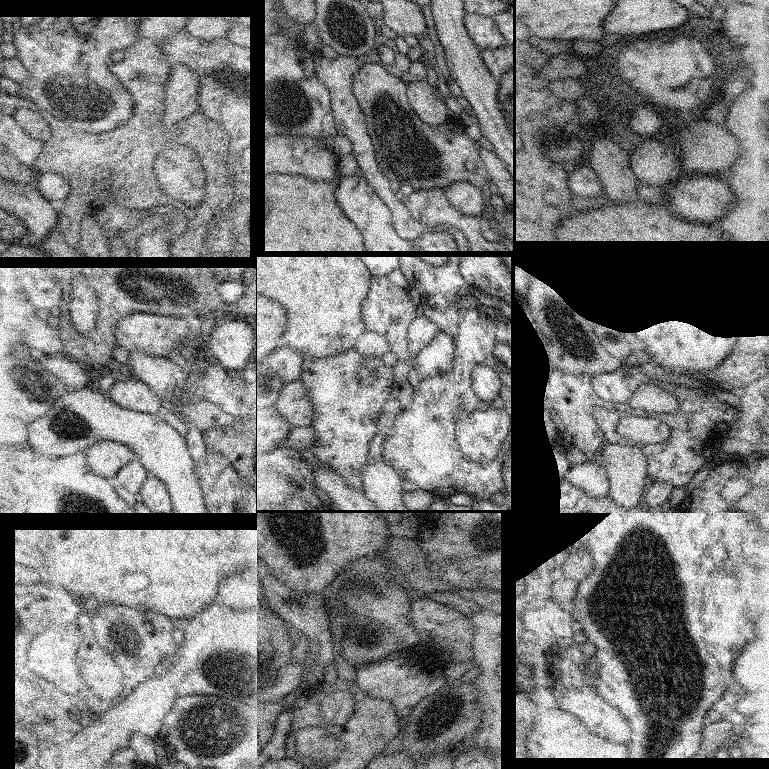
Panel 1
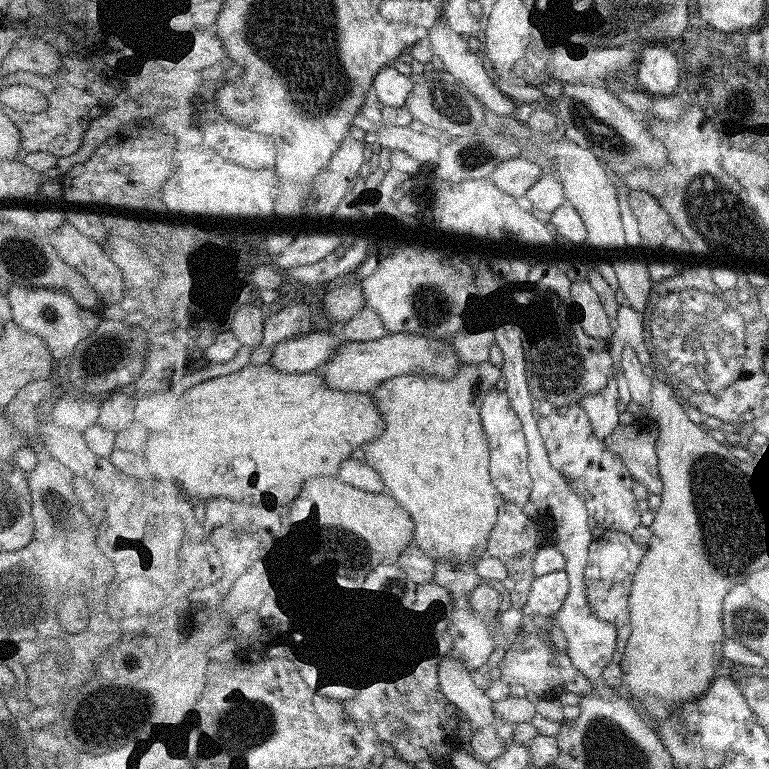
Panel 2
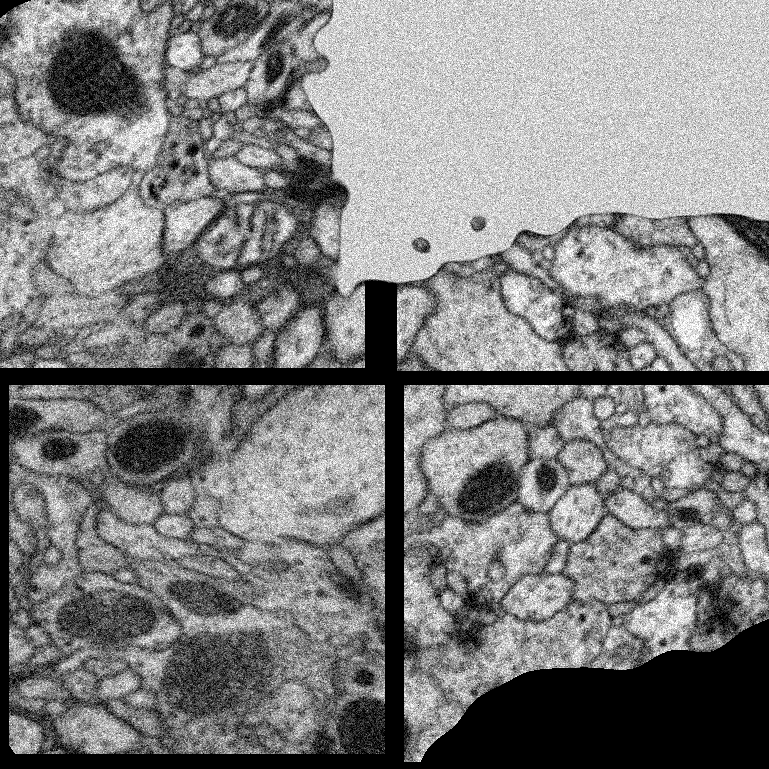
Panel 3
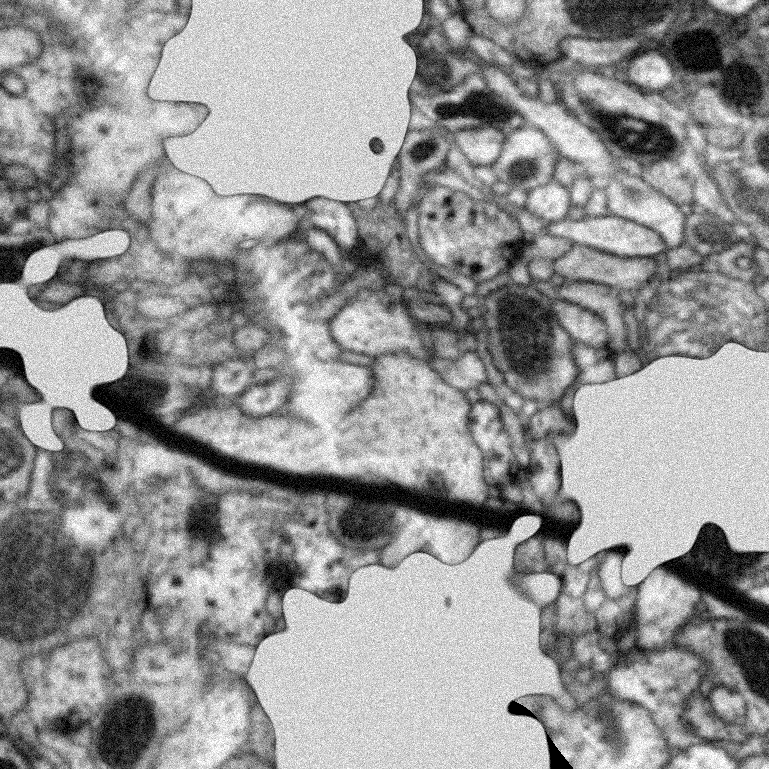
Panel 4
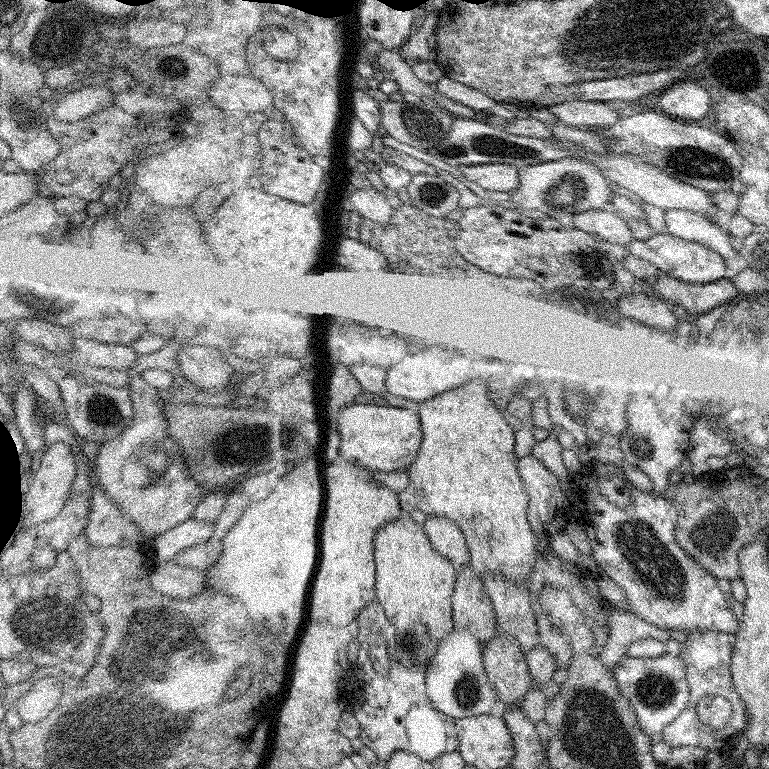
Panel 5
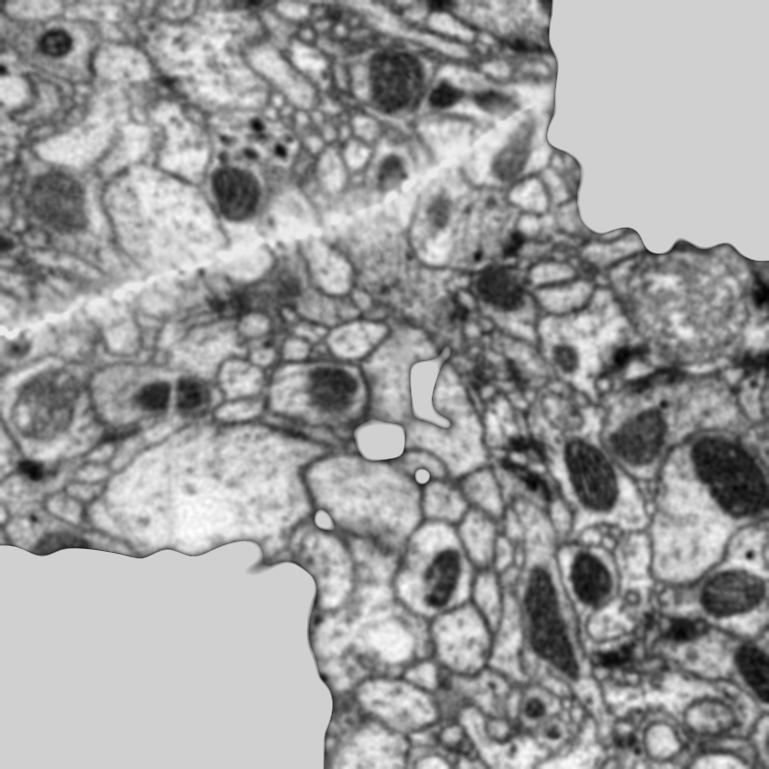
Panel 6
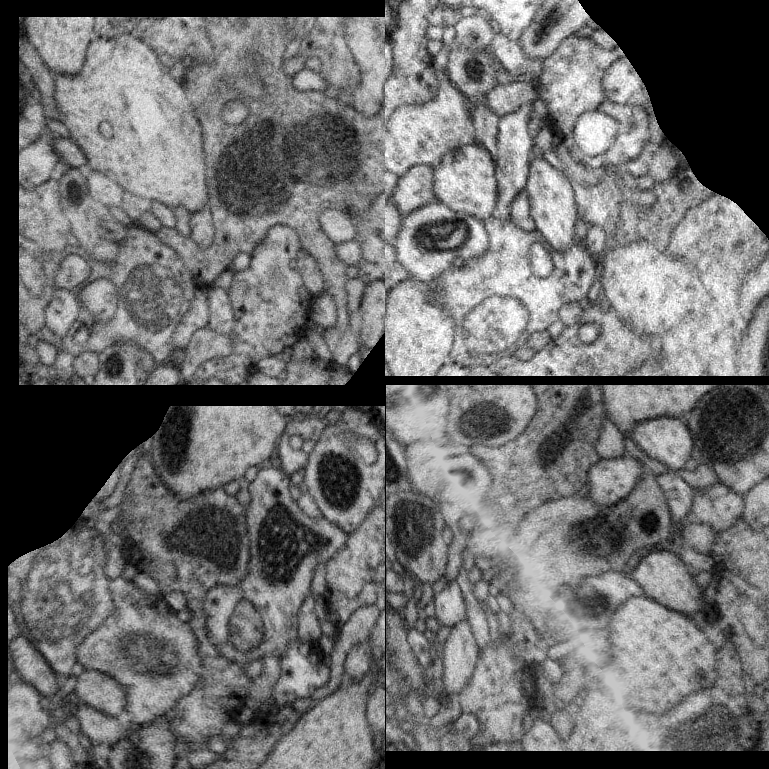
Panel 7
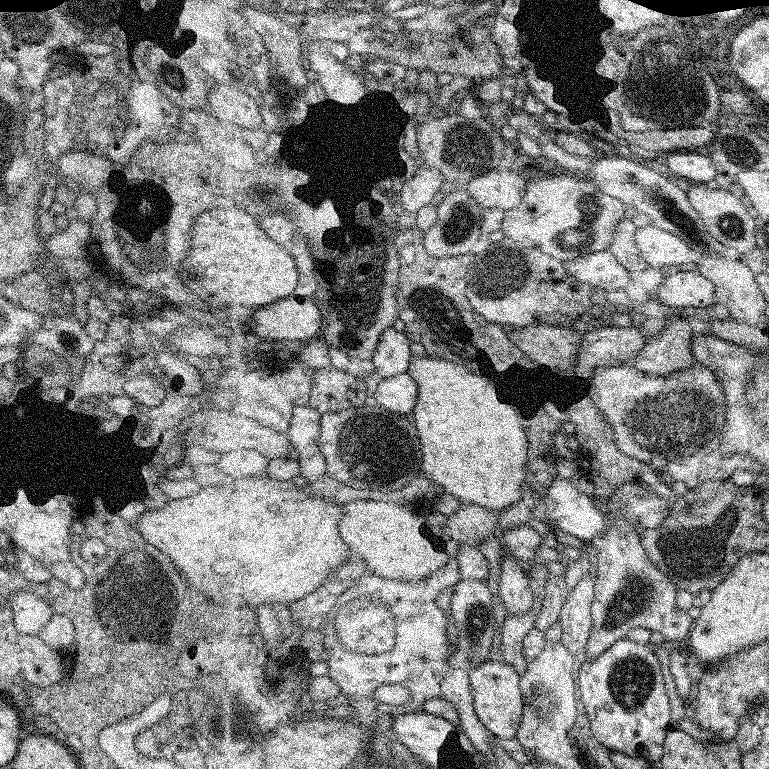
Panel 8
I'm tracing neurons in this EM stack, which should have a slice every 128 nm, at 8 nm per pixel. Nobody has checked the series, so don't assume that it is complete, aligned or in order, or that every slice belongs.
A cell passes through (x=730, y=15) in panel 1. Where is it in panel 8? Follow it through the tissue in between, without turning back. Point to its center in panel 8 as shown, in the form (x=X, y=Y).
(x=427, y=184)

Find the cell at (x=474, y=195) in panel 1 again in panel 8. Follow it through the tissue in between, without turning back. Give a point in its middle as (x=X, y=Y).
(x=681, y=424)

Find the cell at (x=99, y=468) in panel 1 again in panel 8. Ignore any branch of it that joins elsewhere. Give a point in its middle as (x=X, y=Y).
(x=501, y=188)

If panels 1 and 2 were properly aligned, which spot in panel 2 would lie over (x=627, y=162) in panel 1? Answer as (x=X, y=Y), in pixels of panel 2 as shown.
(x=260, y=328)

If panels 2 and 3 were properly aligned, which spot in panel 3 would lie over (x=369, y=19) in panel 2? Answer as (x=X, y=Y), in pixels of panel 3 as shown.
(x=139, y=18)

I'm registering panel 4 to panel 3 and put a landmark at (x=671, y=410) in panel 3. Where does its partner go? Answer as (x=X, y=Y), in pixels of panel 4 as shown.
(x=552, y=565)

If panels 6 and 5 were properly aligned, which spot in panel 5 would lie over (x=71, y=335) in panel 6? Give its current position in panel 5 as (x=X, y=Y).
(x=160, y=391)

